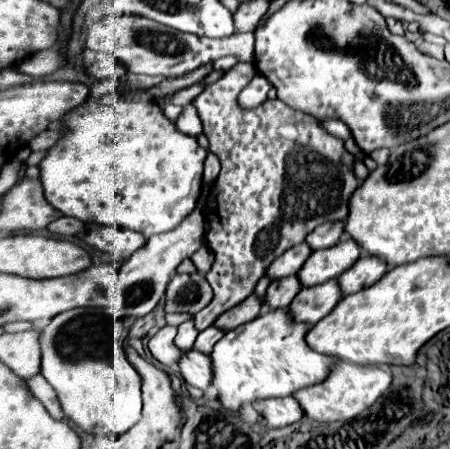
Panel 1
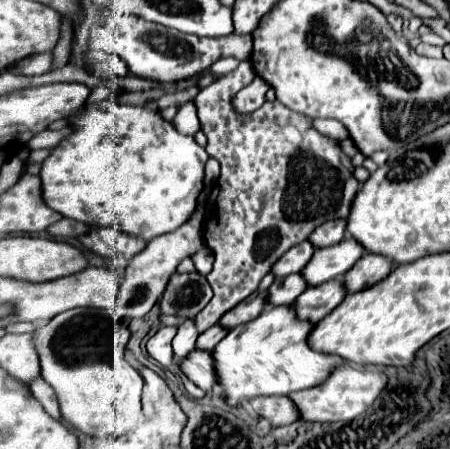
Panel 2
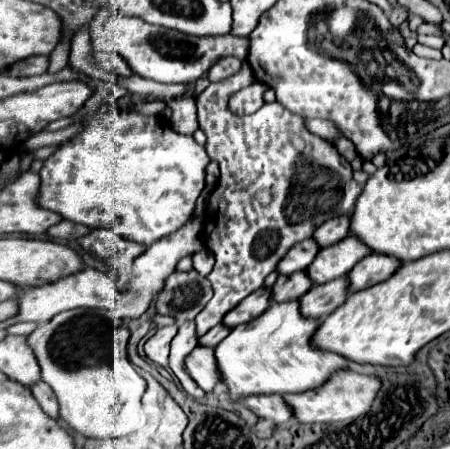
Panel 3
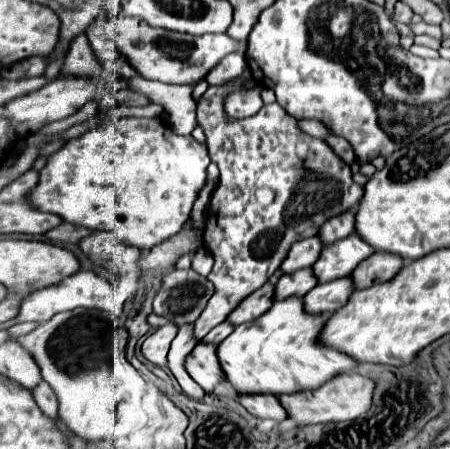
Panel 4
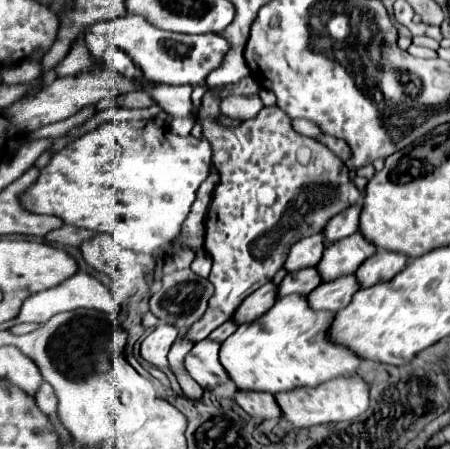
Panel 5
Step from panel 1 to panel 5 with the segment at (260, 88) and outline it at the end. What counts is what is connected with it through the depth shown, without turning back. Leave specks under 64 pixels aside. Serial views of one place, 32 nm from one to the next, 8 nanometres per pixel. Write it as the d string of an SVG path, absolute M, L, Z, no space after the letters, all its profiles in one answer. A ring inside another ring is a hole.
M252 94L252 96L228 96L222 100L220 104L220 110L224 112L224 116L228 118L234 118L234 120L246 120L250 118L252 114L256 114L260 108L262 108L262 100L258 94Z

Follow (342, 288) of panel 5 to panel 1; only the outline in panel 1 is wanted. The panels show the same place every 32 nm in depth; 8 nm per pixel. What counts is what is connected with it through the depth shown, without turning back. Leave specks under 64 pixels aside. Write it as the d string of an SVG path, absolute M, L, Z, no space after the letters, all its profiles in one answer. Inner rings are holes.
M328 280L320 286L302 288L292 304L288 306L288 312L292 314L294 322L304 322L308 326L316 324L320 318L324 318L340 300L340 288L336 280Z

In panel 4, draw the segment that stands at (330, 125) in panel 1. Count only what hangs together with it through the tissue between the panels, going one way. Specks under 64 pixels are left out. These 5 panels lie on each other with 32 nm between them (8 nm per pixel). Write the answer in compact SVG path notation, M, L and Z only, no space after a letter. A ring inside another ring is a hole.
M300 120L300 128L304 132L308 132L310 136L318 136L322 140L332 136L332 132L328 132L328 128L324 128L324 124L320 124L320 120Z

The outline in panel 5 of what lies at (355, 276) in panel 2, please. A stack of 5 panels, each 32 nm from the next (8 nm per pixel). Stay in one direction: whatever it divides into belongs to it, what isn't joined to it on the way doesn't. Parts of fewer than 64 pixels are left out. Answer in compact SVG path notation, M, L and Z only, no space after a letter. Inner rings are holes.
M378 250L374 256L364 260L364 264L360 264L360 268L354 272L354 276L356 276L360 288L374 286L380 280L388 282L404 268L406 260L408 260L406 256L400 256L396 252Z

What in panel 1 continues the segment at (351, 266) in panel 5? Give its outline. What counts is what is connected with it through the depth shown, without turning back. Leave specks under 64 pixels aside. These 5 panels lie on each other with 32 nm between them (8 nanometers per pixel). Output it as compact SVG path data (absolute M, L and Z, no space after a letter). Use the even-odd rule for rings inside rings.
M346 238L344 242L338 242L332 248L314 250L312 256L304 262L304 268L300 268L298 272L300 284L316 286L326 280L334 280L344 270L348 270L358 258L360 258L358 244L354 244L354 240L350 238Z

